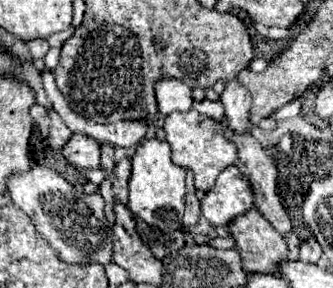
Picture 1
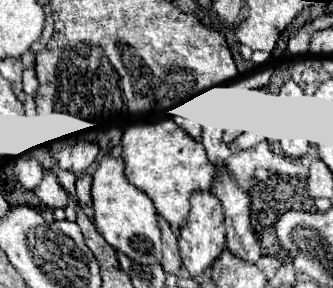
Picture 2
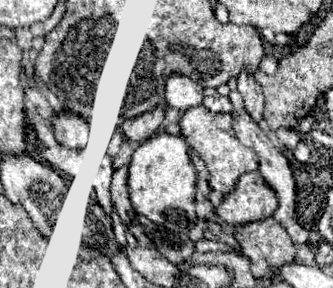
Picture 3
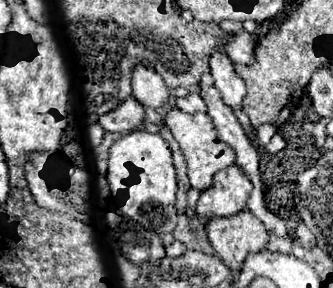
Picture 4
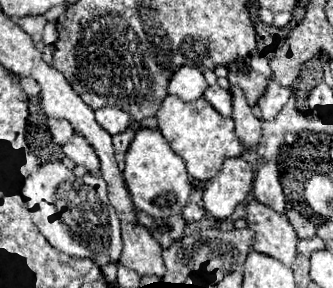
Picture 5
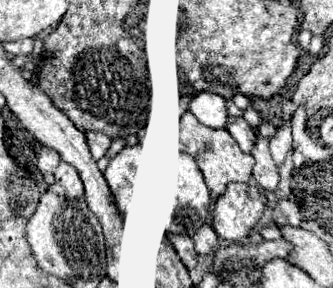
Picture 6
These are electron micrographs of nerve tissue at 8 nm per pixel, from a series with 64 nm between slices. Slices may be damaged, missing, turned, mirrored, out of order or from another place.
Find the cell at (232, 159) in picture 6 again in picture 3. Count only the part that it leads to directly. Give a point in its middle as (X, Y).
(211, 134)

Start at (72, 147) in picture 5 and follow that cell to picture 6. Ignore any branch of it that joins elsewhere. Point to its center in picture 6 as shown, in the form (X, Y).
(64, 175)

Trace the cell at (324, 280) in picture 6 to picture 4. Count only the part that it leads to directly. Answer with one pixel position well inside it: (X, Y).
(235, 239)

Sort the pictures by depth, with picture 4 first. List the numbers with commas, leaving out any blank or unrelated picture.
4, 3, 1, 2, 5, 6

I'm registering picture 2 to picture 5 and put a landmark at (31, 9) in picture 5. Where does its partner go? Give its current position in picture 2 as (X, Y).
(4, 49)

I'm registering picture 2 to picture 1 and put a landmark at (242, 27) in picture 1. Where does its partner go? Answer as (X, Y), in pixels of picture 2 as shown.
(223, 45)

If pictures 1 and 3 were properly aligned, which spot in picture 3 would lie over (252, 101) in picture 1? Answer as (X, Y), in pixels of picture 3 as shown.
(264, 107)

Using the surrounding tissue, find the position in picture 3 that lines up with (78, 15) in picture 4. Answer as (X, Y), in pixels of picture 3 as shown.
(89, 13)

